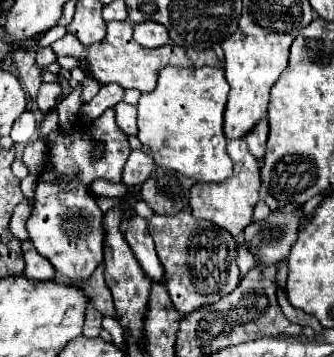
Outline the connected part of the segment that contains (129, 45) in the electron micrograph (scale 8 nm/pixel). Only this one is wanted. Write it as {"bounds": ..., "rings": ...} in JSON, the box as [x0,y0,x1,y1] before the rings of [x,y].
{"bounds":[52,20,192,92],"rings":[[[126,20],[108,22],[108,32],[106,32],[104,40],[98,42],[98,44],[82,46],[76,40],[76,36],[66,34],[64,38],[52,42],[52,50],[54,50],[56,56],[74,56],[78,62],[84,62],[88,72],[96,80],[100,80],[102,84],[116,82],[122,88],[136,88],[140,92],[152,92],[156,88],[158,72],[164,66],[178,66],[178,68],[192,66],[192,62],[188,60],[186,52],[180,46],[176,46],[176,44],[166,44],[164,48],[154,48],[154,50],[140,48],[140,44],[136,44],[134,38],[132,38],[132,24],[128,24]]]}

